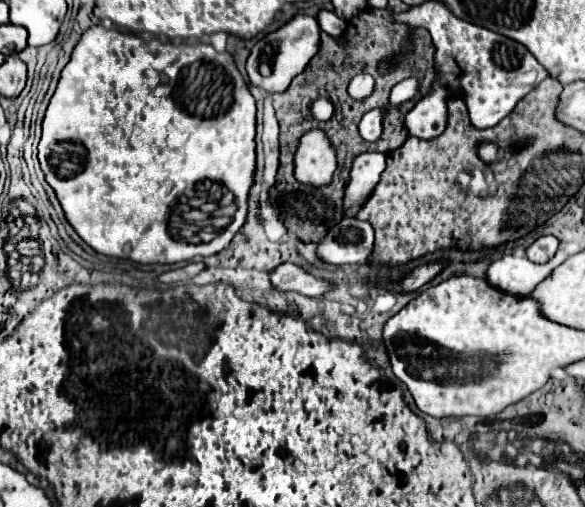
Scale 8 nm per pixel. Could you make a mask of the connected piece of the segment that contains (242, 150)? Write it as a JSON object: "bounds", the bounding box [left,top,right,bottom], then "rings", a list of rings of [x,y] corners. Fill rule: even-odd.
{"bounds":[39,25,255,265],"rings":[[[95,25],[83,33],[81,41],[77,43],[77,47],[71,55],[71,61],[61,71],[59,85],[55,89],[55,95],[51,97],[51,103],[49,103],[45,119],[43,119],[43,135],[39,141],[39,163],[45,173],[47,183],[55,191],[55,195],[65,211],[65,219],[75,229],[75,233],[97,253],[103,253],[109,257],[119,257],[119,259],[131,259],[131,261],[143,263],[143,265],[179,263],[179,261],[189,261],[193,257],[209,257],[209,255],[215,255],[221,249],[225,249],[229,245],[229,241],[233,239],[233,235],[237,233],[237,227],[241,227],[245,223],[247,191],[253,183],[253,169],[255,169],[255,99],[253,99],[243,75],[239,73],[239,69],[233,61],[233,55],[227,51],[219,53],[209,43],[173,45],[173,43],[161,43],[159,39],[145,41],[137,35],[129,35],[129,33],[121,33],[117,29],[105,29],[101,25]],[[205,179],[223,183],[235,195],[237,217],[221,229],[215,229],[213,223],[211,225],[199,225],[199,223],[195,225],[191,221],[191,223],[183,225],[183,221],[181,221],[181,237],[173,237],[173,227],[169,227],[171,199],[175,203],[187,189],[193,189],[195,183],[205,181]]]}

